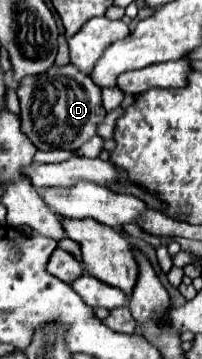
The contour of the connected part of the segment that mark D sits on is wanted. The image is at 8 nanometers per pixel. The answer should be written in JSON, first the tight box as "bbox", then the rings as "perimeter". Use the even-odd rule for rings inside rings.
{"bbox":[19,64,105,150],"perimeter":[[[73,64],[67,66],[53,66],[45,76],[29,76],[29,80],[21,80],[19,88],[19,102],[21,102],[21,120],[25,134],[33,140],[33,144],[39,150],[77,150],[81,148],[89,138],[97,134],[97,126],[105,120],[105,108],[101,106],[101,88],[91,80],[91,76],[85,76],[79,72]]]}

